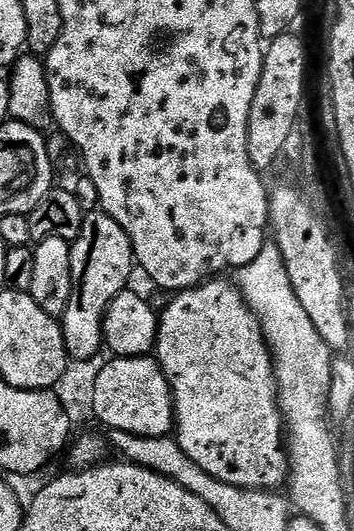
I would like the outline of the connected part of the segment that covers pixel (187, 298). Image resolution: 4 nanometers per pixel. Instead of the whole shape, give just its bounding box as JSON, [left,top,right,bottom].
[155,282,289,491]

